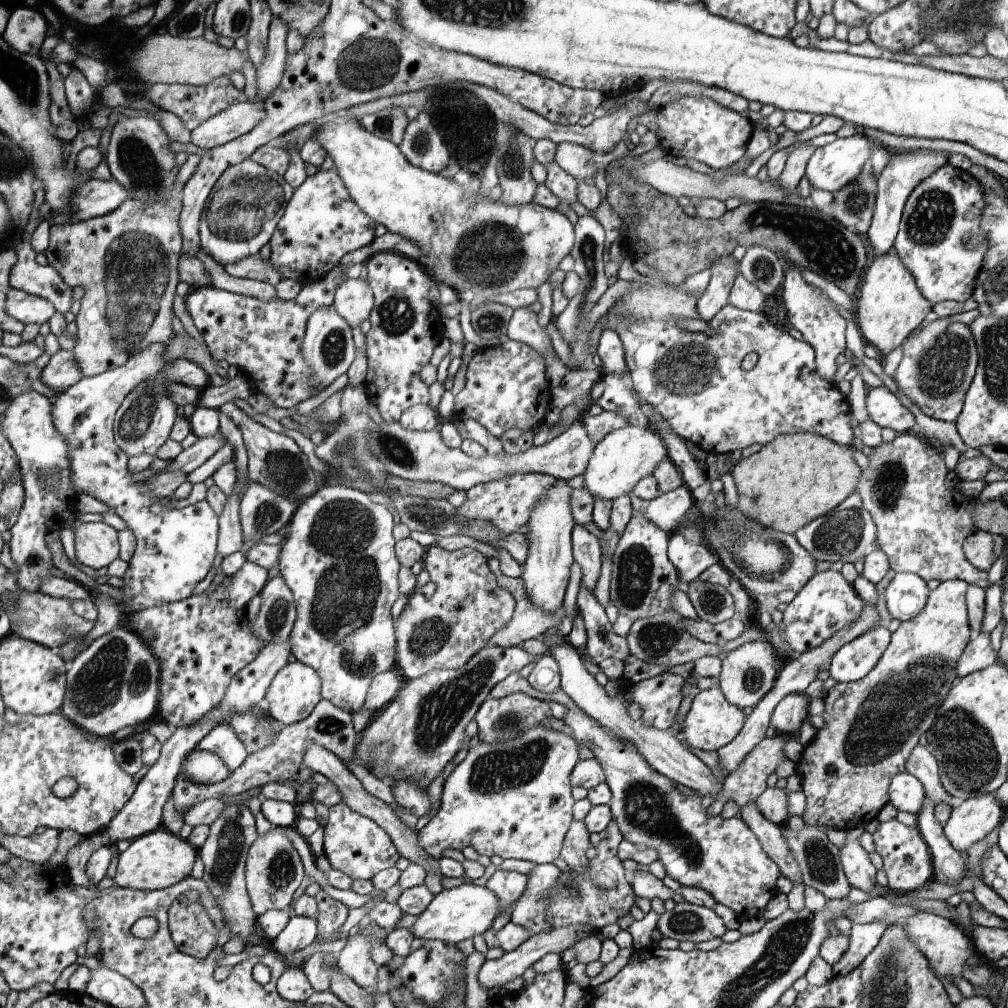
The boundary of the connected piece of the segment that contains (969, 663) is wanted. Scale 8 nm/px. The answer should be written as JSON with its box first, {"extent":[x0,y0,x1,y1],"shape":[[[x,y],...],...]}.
{"extent":[956,632,998,679],"shape":[[[980,632],[976,638],[970,639],[962,656],[956,662],[958,678],[961,679],[972,672],[988,668],[997,661],[997,658],[998,653],[994,652],[990,642],[990,632]]]}

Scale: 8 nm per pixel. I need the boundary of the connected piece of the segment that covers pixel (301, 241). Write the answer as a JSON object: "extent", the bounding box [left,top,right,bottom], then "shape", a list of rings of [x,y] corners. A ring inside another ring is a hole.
{"extent":[269,168,376,285],"shape":[[[320,168],[294,190],[286,214],[280,219],[279,226],[271,237],[269,260],[282,274],[282,278],[310,285],[336,267],[348,252],[368,246],[375,238],[376,224],[352,200],[340,174],[334,168]]]}

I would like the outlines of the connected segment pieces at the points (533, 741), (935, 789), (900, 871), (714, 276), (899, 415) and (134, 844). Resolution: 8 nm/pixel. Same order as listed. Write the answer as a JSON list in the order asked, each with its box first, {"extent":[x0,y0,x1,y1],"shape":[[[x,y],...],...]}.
[{"extent":[417,726,578,865],"shape":[[[550,726],[528,728],[528,732],[522,732],[518,738],[506,740],[506,742],[500,742],[500,744],[486,744],[486,742],[479,741],[476,746],[471,746],[469,748],[466,758],[456,766],[454,771],[446,779],[437,813],[424,828],[417,832],[420,848],[435,859],[444,857],[448,848],[462,851],[464,848],[472,846],[476,849],[478,854],[485,854],[489,857],[500,856],[500,858],[503,858],[504,860],[528,860],[528,862],[534,862],[536,865],[552,863],[560,856],[564,836],[570,827],[570,822],[572,822],[572,806],[574,806],[574,798],[572,798],[572,794],[570,794],[570,774],[572,774],[576,762],[578,762],[578,744],[576,744],[568,734],[564,734],[563,731],[555,731]]]},{"extent":[906,743,962,809],"shape":[[[919,743],[912,750],[912,754],[908,756],[906,773],[914,775],[922,782],[925,793],[932,800],[932,804],[946,804],[951,809],[962,804],[962,798],[955,799],[940,784],[940,774],[938,774],[938,763],[935,756],[932,756],[930,750]]]},{"extent":[873,819,933,894],"shape":[[[897,819],[880,822],[878,830],[873,834],[875,852],[883,858],[883,869],[886,872],[889,891],[904,894],[920,889],[933,879],[933,862],[922,834],[917,827],[909,827]]]},{"extent":[698,256,738,323],"shape":[[[722,256],[711,266],[711,279],[698,300],[698,319],[713,323],[715,316],[729,304],[729,294],[738,276],[738,266],[730,256]]]},{"extent":[866,386,916,435],"shape":[[[887,386],[868,387],[866,408],[870,418],[881,428],[892,428],[898,435],[916,429],[912,412],[900,403]]]},{"extent":[115,827,198,890],"shape":[[[161,827],[129,841],[130,846],[118,855],[115,886],[132,890],[160,890],[186,880],[194,868],[198,848],[167,828]]]}]

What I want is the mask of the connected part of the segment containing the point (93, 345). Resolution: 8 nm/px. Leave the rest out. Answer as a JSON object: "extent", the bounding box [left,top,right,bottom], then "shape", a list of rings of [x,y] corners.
{"extent":[44,154,201,377],"shape":[[[190,154],[186,162],[180,167],[178,176],[176,176],[176,182],[174,182],[174,192],[170,193],[170,198],[162,200],[162,202],[154,202],[154,204],[142,204],[139,200],[131,199],[130,197],[122,202],[120,206],[117,206],[112,212],[108,214],[94,217],[91,219],[73,221],[66,224],[53,224],[49,230],[49,245],[44,254],[46,255],[48,265],[56,267],[57,271],[63,276],[66,284],[71,287],[76,285],[84,286],[85,294],[81,298],[81,307],[78,315],[75,316],[75,322],[77,324],[77,338],[76,346],[72,349],[74,354],[74,360],[82,372],[82,377],[94,377],[102,374],[106,371],[111,371],[116,367],[123,367],[124,364],[132,358],[132,356],[139,355],[144,348],[150,347],[152,344],[165,343],[172,336],[176,336],[176,300],[174,300],[176,286],[180,284],[180,274],[178,274],[178,264],[180,264],[180,257],[184,256],[184,235],[183,225],[180,224],[180,219],[183,216],[184,199],[183,188],[186,186],[186,182],[192,178],[194,172],[198,170],[198,164],[200,164],[201,156],[197,154]]]}

